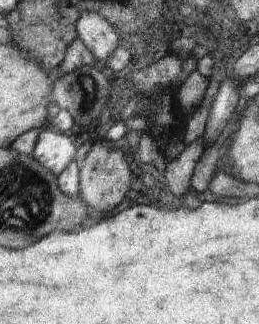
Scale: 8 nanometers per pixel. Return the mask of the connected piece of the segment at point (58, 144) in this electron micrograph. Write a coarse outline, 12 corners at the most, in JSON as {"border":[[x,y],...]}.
{"border":[[43,128],[31,155],[57,177],[75,160],[69,134]]}

